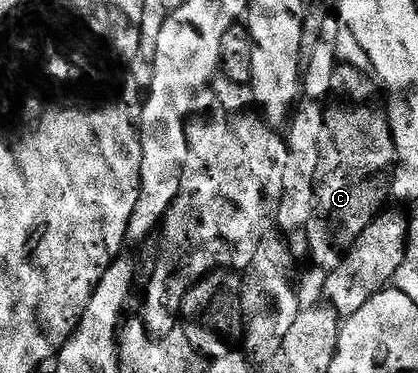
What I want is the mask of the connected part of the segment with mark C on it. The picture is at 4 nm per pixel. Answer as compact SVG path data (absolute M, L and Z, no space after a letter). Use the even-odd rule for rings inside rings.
M345 63L335 66L330 95L325 102L324 131L320 131L320 155L314 176L314 206L308 219L308 257L322 271L332 270L342 262L352 243L360 239L360 231L364 231L364 227L368 227L368 223L383 212L386 197L388 201L392 193L392 174L398 152L390 130L390 114L375 78L365 68L362 69Z

